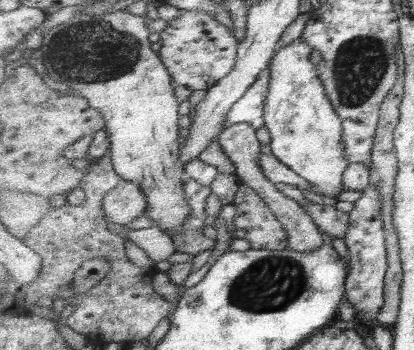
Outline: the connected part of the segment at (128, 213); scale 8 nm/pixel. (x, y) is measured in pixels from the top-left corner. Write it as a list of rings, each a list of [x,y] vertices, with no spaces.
[[[122,179],[119,186],[113,188],[111,192],[105,195],[102,209],[104,210],[104,214],[106,214],[106,218],[105,216],[102,218],[108,220],[109,224],[114,224],[114,226],[118,224],[131,224],[133,220],[137,220],[139,216],[143,216],[147,206],[148,202],[145,191],[137,183]]]

